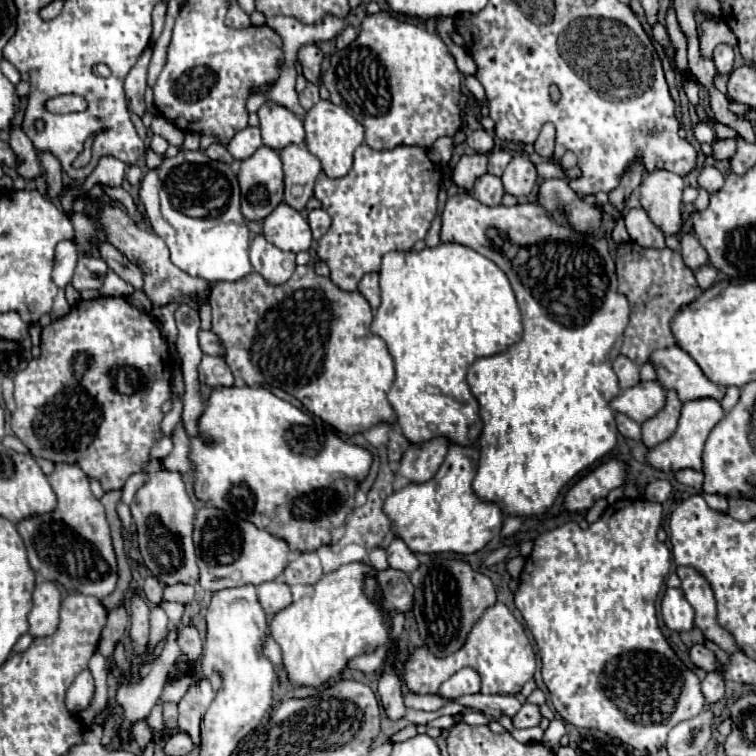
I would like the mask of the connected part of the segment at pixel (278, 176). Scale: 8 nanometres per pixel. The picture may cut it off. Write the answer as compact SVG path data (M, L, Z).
M259 147L249 159L241 161L239 169L239 187L241 187L241 213L247 221L263 221L265 215L271 215L277 205L283 201L283 167L279 153L269 147Z

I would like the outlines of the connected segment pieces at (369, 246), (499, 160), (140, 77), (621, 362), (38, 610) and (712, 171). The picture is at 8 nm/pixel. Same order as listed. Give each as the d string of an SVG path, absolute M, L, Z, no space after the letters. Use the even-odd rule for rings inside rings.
M361 145L355 153L355 163L345 177L331 179L321 173L317 177L315 197L323 203L323 209L331 215L333 223L329 231L317 241L317 255L331 269L329 279L343 291L355 291L363 275L377 273L381 269L381 259L385 253L409 251L419 239L423 239L437 213L439 181L441 171L429 161L427 151L405 145L391 151L375 151L367 145Z
M505 149L491 151L491 153L489 153L489 167L487 167L487 173L501 177L503 171L505 171L505 167L509 165L509 161L511 161L511 153L509 153L509 151L505 151Z
M145 49L141 53L139 61L135 63L135 67L129 71L129 75L125 79L125 95L127 95L129 109L135 115L139 115L139 117L143 117L143 113L147 111L143 93L145 93L145 87L147 87L147 67L149 67L149 61L151 61L151 49Z
M619 355L615 361L613 361L613 371L619 379L619 387L621 391L629 389L629 387L635 387L639 383L639 365L635 365L631 359L627 359L625 355Z
M43 581L33 591L33 609L29 613L29 633L33 637L47 637L59 625L61 593L55 581Z
M703 167L701 175L699 175L699 187L707 189L709 193L719 191L723 187L723 175L717 167Z

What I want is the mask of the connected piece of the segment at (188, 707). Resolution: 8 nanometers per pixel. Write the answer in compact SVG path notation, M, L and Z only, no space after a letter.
M207 679L191 685L183 699L179 701L179 729L189 733L195 743L199 743L199 723L211 705L215 693Z

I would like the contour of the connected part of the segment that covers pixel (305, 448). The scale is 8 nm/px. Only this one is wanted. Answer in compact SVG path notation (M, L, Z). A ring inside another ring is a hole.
M235 385L233 387L215 387L211 391L209 399L207 399L203 415L197 421L197 429L199 429L197 435L189 437L189 461L193 463L193 491L195 491L195 497L203 503L209 503L209 505L217 507L217 509L235 513L237 517L253 523L255 527L261 527L263 531L269 531L271 535L277 535L277 539L285 539L285 543L289 543L291 551L309 553L309 551L317 551L321 545L331 545L333 531L345 521L347 513L353 509L355 489L357 489L359 481L365 479L365 475L369 473L369 467L371 467L371 461L373 461L371 453L367 449L343 441L339 435L335 435L335 431L329 431L325 427L321 427L321 431L319 431L315 421L307 413L303 413L295 405L275 397L271 391L267 391L263 387L247 387L247 385L245 387L235 387Z

